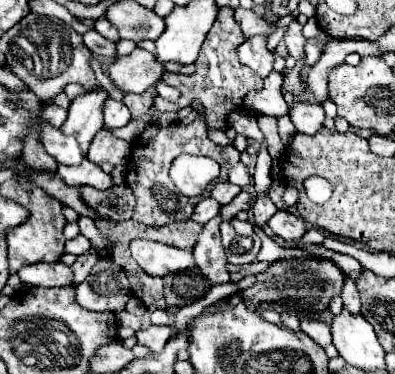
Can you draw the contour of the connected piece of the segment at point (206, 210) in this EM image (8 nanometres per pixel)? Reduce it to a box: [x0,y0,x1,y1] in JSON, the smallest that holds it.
[191,198,219,224]

